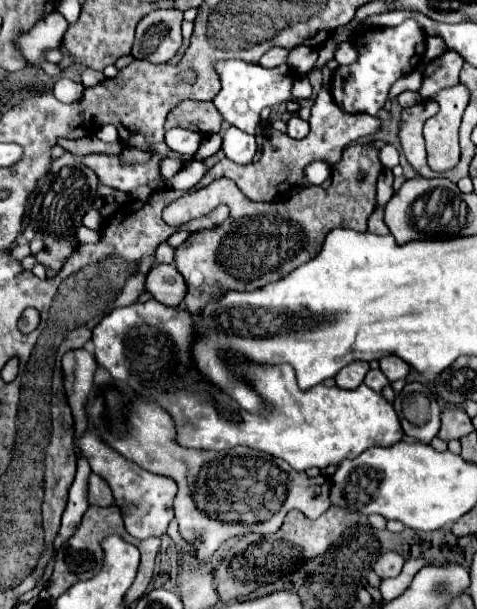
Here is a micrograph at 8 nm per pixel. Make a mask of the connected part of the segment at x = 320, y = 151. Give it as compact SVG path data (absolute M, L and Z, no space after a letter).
M322 88L316 96L316 102L314 102L314 116L310 118L310 134L302 140L294 140L290 138L288 134L282 134L278 130L272 130L268 128L270 132L270 138L264 140L262 144L262 152L260 152L260 158L252 164L246 164L246 166L238 166L236 162L224 158L220 160L214 168L210 168L206 172L206 176L200 180L200 182L189 192L199 190L205 186L208 186L210 182L216 180L216 178L230 178L236 182L236 186L242 190L242 194L254 202L270 202L274 200L274 196L278 192L284 192L288 190L288 184L286 180L290 178L292 174L292 164L294 164L294 186L298 186L302 180L304 180L304 168L314 162L314 160L326 160L328 164L334 164L340 160L342 156L342 150L350 144L350 142L356 142L358 138L364 138L364 136L370 136L374 132L378 132L382 126L382 122L374 116L366 116L366 114L358 114L358 116L350 116L350 114L344 114L332 100L330 92L326 88Z

